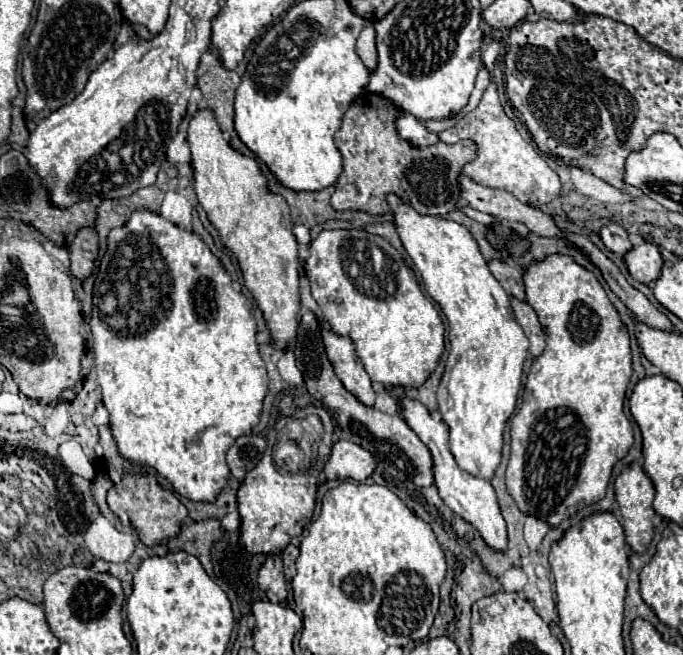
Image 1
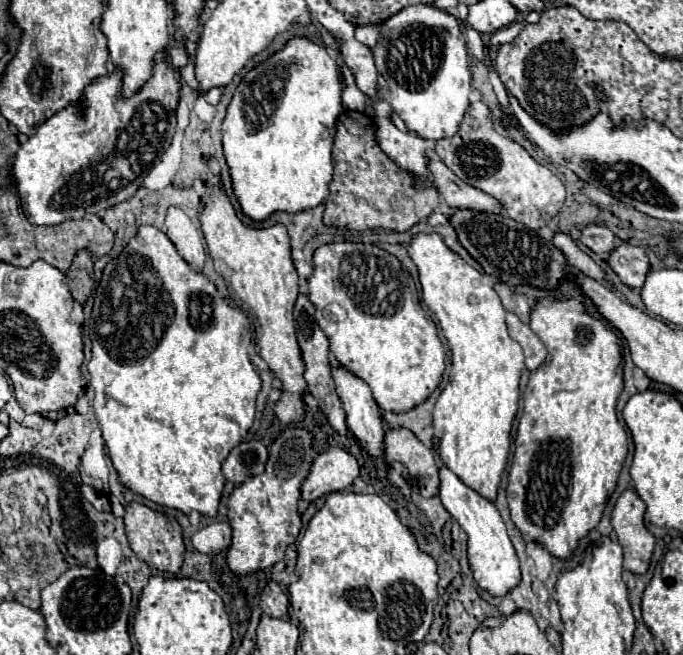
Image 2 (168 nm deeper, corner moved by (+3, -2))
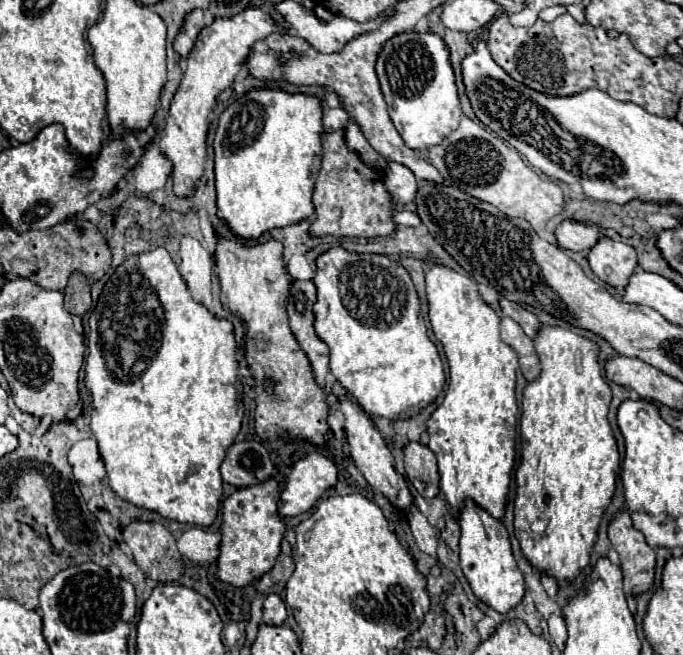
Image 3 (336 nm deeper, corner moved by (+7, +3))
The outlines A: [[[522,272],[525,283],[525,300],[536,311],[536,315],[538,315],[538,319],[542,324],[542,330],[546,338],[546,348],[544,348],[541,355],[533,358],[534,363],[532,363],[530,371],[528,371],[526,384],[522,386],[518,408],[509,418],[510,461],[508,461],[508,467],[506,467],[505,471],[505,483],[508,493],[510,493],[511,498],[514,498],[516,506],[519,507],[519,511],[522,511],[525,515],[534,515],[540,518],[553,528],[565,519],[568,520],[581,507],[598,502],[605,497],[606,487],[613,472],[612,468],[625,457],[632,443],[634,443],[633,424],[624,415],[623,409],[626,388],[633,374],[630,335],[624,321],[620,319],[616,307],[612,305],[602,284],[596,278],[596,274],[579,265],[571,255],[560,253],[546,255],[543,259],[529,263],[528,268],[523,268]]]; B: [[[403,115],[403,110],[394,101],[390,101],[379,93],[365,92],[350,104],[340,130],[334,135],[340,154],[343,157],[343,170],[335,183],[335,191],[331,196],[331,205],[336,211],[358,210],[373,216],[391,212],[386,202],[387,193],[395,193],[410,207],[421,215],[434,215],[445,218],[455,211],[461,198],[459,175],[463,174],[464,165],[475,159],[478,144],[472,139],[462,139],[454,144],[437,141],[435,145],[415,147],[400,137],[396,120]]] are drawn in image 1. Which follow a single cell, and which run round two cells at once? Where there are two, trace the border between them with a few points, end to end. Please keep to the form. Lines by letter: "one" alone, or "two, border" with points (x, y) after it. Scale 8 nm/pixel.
A: one
B: one

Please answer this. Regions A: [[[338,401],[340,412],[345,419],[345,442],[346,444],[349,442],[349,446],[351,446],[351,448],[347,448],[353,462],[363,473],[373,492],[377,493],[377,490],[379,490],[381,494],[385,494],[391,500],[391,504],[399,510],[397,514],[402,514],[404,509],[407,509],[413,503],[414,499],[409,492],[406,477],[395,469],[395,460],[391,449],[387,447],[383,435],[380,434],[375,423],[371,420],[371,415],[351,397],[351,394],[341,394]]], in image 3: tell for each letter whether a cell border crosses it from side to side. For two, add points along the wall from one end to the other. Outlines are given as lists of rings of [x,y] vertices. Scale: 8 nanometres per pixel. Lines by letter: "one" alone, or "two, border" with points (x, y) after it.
A: one

